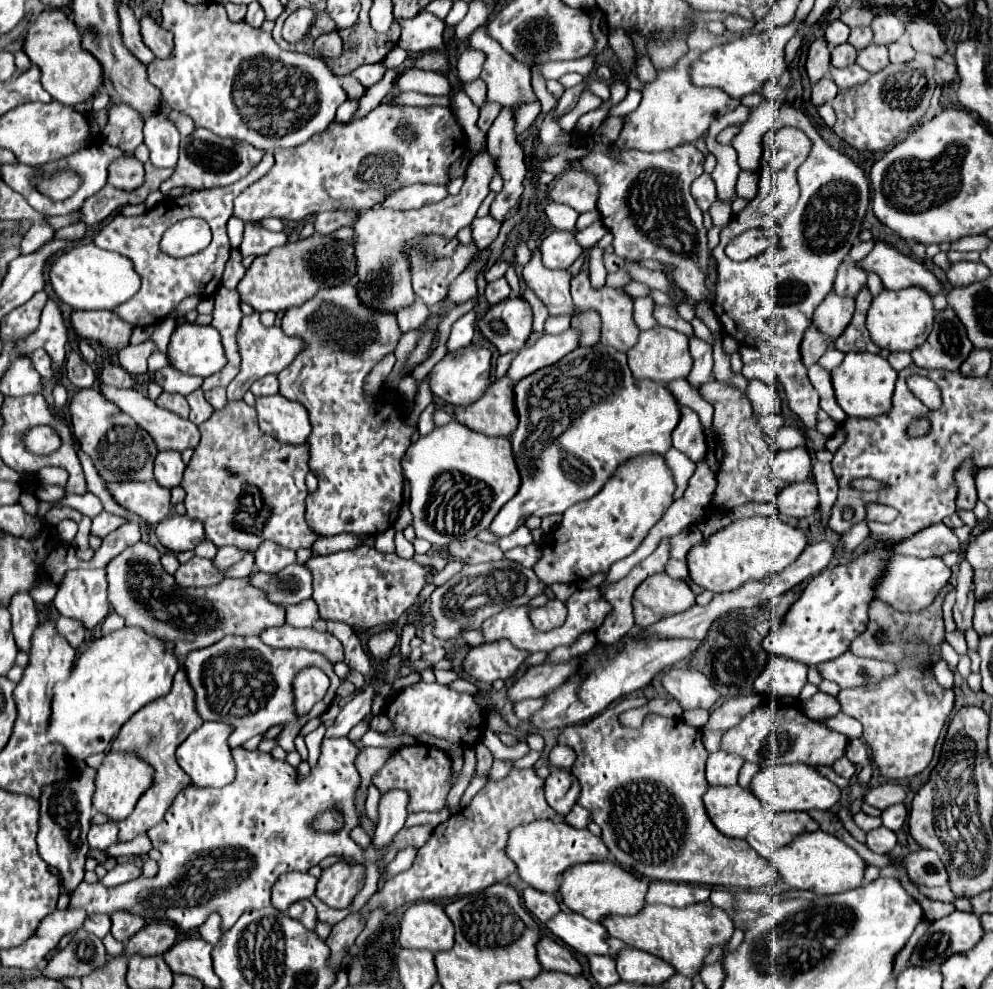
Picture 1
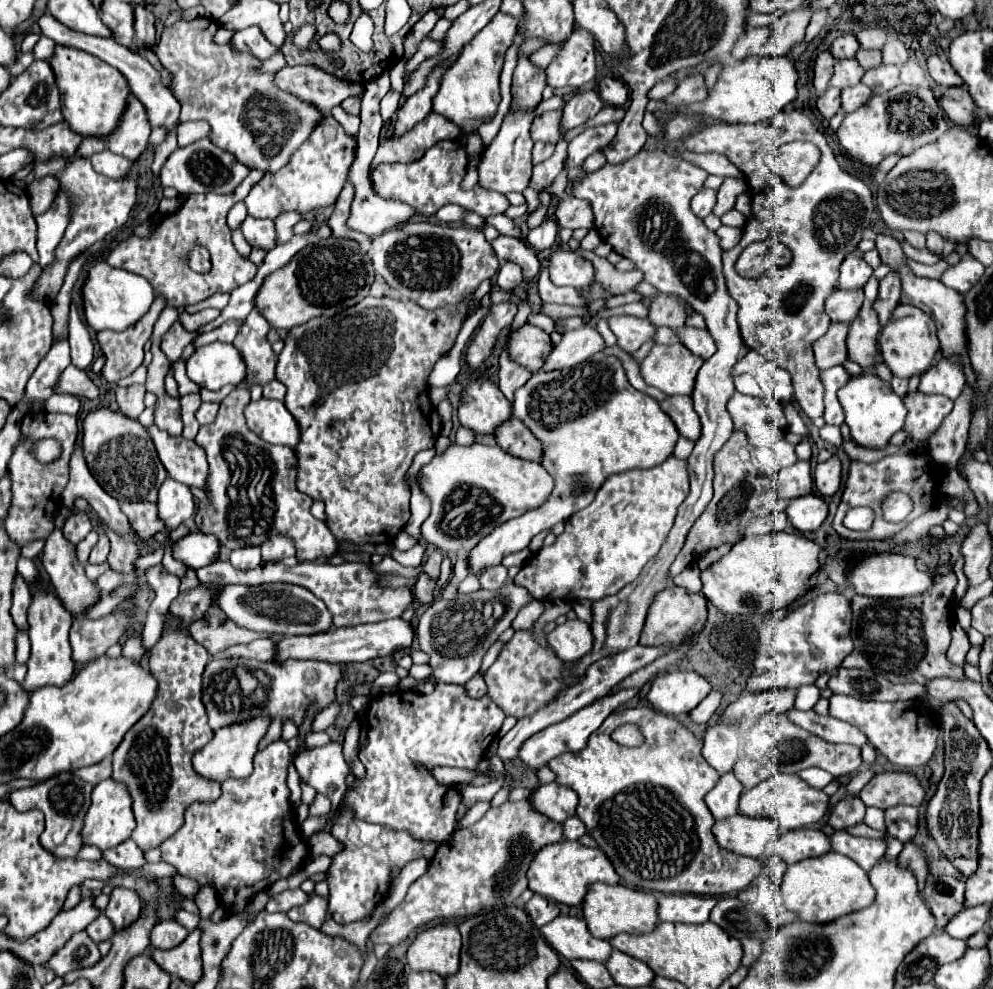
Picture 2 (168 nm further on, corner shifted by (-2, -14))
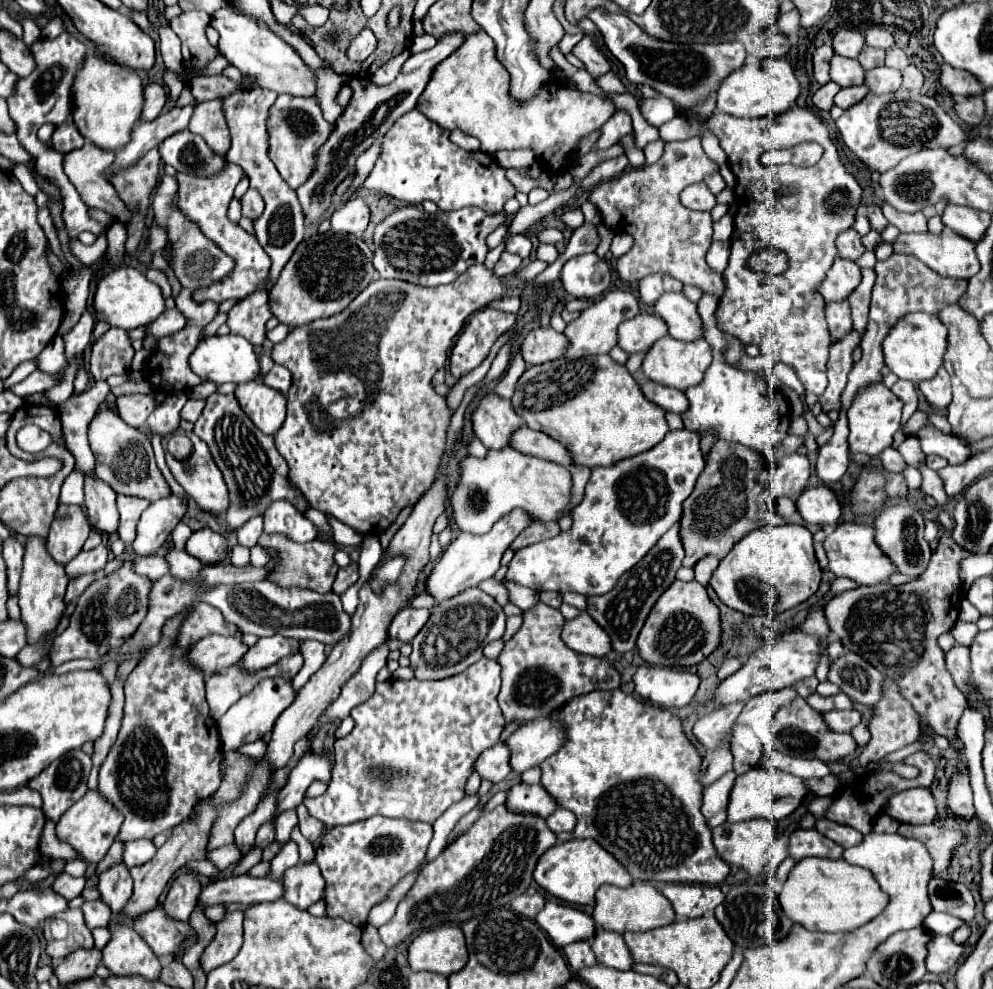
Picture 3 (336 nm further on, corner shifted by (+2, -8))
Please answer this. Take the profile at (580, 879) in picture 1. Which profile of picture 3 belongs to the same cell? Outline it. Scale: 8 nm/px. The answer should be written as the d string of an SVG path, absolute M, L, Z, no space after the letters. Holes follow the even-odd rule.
M634 882L628 888L604 884L596 892L596 904L594 904L592 918L598 926L602 926L608 932L618 932L618 934L624 934L628 930L646 932L646 930L654 930L654 928L674 922L674 910L670 910L670 902L666 902L666 898L654 886L646 882Z

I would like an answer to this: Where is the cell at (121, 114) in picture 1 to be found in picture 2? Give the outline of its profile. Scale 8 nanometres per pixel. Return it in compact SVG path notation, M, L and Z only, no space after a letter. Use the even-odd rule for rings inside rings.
M130 96L128 106L130 108L126 108L126 114L122 116L118 128L110 134L110 150L114 154L126 156L128 160L136 160L148 144L150 122L146 108L136 96Z

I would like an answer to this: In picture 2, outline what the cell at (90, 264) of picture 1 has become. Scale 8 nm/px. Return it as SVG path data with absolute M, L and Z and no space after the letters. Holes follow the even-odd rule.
M98 262L90 268L88 280L84 284L84 314L86 322L96 330L126 330L130 324L136 324L154 302L154 288L148 280L142 280L142 276L112 268L106 262Z

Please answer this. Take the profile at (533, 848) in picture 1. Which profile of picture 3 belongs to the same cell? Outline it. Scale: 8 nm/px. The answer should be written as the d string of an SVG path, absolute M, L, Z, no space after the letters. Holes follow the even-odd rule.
M568 840L562 844L554 844L548 848L536 868L534 868L534 880L538 886L542 886L552 896L570 902L570 904L594 904L594 892L602 884L614 884L620 888L626 888L632 884L630 874L618 866L618 860L610 856L602 846L598 846L594 840Z

